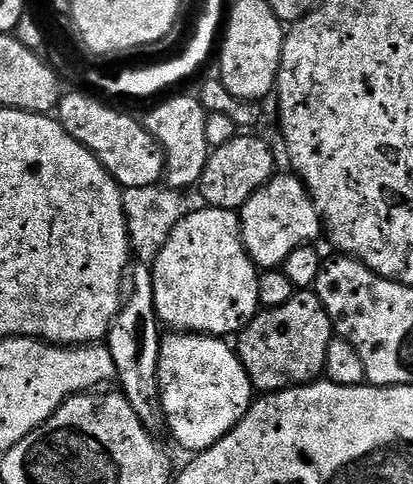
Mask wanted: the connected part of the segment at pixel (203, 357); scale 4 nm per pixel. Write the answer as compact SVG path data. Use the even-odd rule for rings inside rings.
M170 333L161 340L158 357L158 389L162 398L162 413L165 426L174 434L174 439L190 453L207 451L216 445L246 416L255 398L254 386L248 373L238 359L238 352L230 347L225 338L193 333Z

